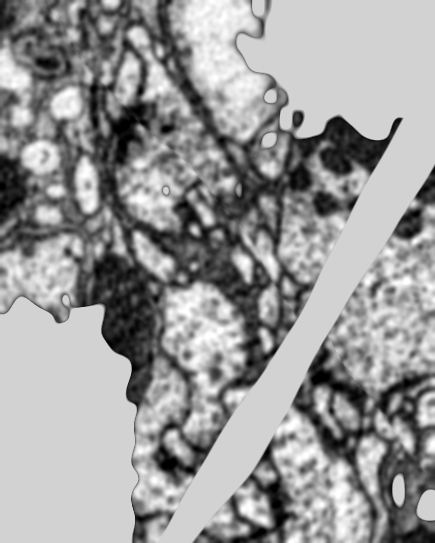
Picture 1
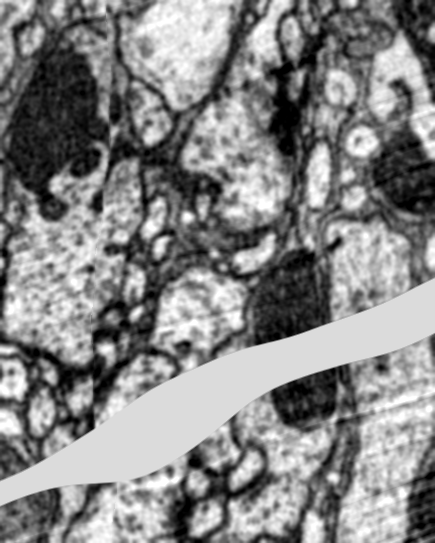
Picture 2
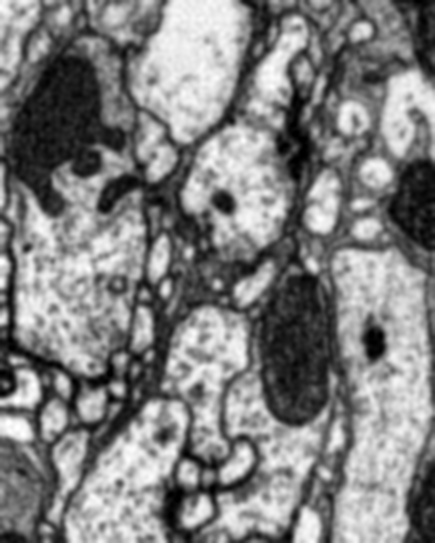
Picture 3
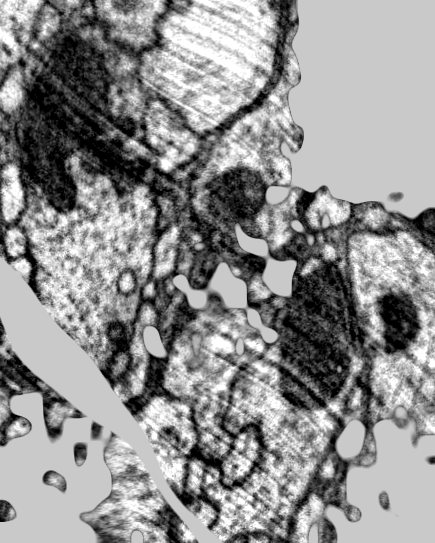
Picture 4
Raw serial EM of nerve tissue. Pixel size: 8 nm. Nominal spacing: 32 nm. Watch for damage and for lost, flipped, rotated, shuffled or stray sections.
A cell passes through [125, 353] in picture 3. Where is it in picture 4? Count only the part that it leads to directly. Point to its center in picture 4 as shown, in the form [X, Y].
[119, 367]

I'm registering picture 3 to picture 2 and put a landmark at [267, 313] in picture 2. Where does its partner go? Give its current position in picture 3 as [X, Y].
[271, 344]

